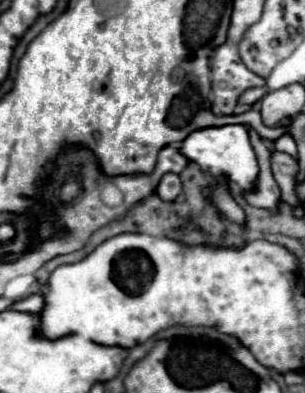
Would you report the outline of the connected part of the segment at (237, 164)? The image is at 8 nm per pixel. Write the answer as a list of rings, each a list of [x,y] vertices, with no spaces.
[[[226,125],[222,129],[200,129],[198,133],[186,137],[180,153],[190,161],[198,163],[204,173],[210,173],[216,179],[234,181],[242,191],[254,191],[254,185],[258,181],[258,159],[250,145],[248,129],[244,125]]]

